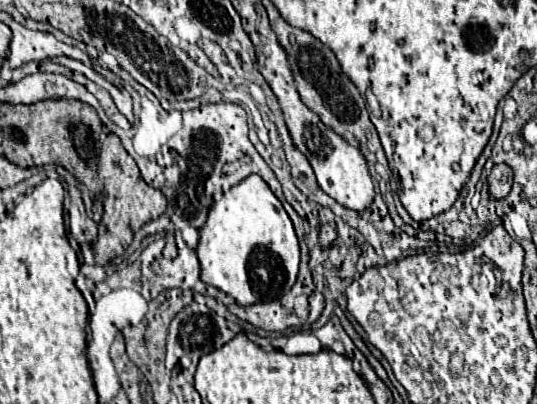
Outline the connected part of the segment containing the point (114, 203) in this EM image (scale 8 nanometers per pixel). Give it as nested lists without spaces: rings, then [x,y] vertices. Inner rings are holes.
[[[108,134],[106,142],[102,144],[97,171],[99,179],[103,182],[105,198],[103,202],[104,212],[100,224],[98,224],[98,242],[94,246],[94,258],[96,258],[96,264],[104,266],[112,258],[124,254],[124,250],[132,242],[134,232],[142,224],[158,218],[166,210],[166,198],[160,190],[150,188],[142,180],[140,170],[136,168],[136,162],[128,156],[128,152],[124,150],[124,146],[120,144],[116,134]],[[128,218],[130,218],[130,226],[128,226]]]

